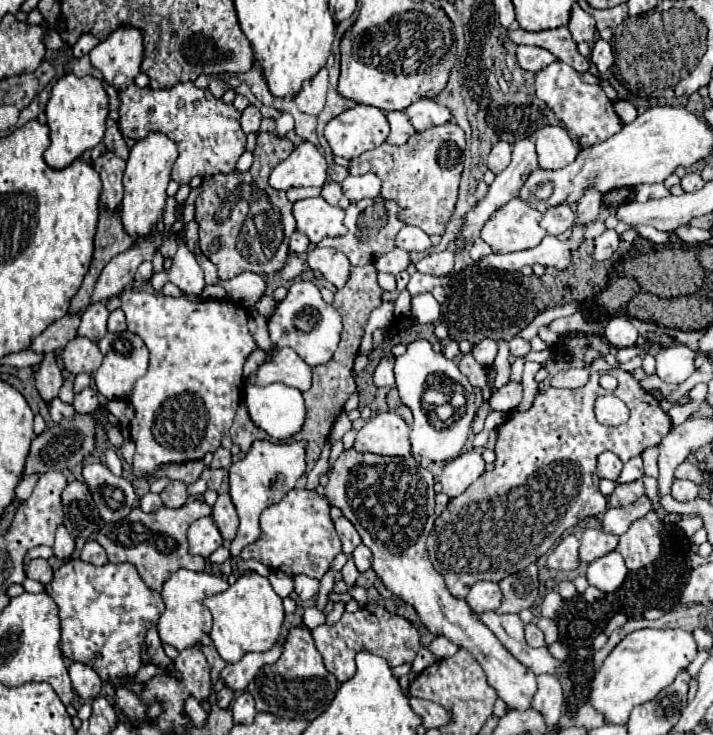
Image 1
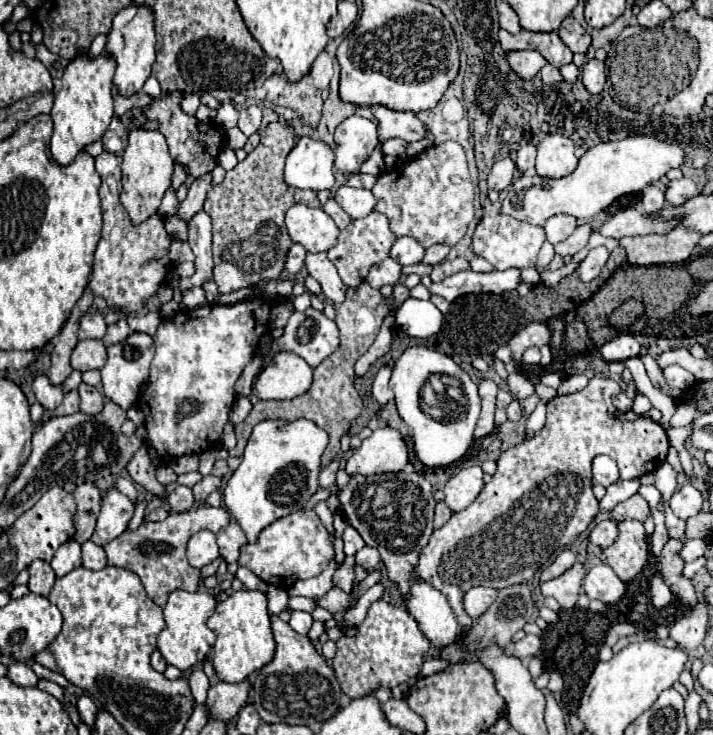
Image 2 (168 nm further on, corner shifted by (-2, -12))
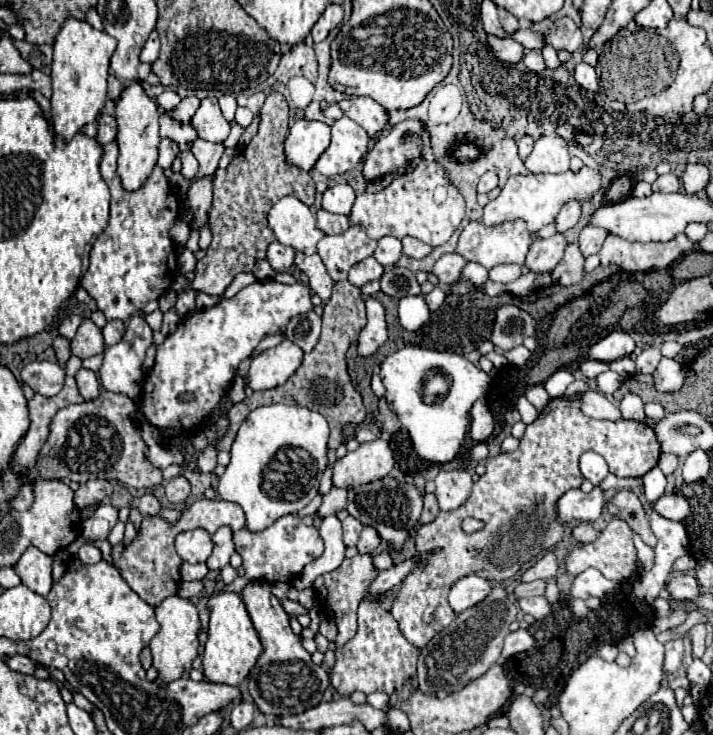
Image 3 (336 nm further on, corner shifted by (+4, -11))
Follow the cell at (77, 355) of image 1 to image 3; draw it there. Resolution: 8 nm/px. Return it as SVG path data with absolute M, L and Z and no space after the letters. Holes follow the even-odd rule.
M84 319L82 327L78 327L76 337L72 339L72 355L80 359L88 359L102 351L104 351L104 341L100 329L90 319Z

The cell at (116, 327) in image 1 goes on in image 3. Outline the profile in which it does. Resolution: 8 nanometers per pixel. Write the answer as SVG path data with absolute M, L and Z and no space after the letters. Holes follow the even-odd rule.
M108 321L106 323L106 327L102 329L102 335L104 335L104 343L106 345L114 345L114 343L118 343L120 339L122 339L122 335L124 335L124 329L126 329L126 325L124 325L124 321Z

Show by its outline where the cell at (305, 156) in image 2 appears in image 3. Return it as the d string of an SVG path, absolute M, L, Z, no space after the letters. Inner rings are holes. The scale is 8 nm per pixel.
M298 119L286 137L286 163L312 173L316 161L330 145L330 127L320 121Z

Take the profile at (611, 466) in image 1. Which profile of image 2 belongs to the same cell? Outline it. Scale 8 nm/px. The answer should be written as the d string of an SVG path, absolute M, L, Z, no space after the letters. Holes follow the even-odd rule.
M596 456L592 460L592 474L594 474L594 482L602 486L610 486L618 480L618 466L610 456Z

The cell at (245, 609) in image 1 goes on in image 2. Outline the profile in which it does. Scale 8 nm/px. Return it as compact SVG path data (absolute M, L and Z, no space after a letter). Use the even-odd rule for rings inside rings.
M238 590L232 592L226 600L220 600L208 620L208 626L216 632L212 666L222 682L244 682L252 672L260 670L274 656L276 642L270 628L268 600L258 590Z

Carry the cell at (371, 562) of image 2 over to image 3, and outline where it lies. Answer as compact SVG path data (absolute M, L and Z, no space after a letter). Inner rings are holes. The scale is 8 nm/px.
M372 527L362 529L356 549L358 549L360 555L374 555L380 549L380 539L378 539L378 535L374 535Z

